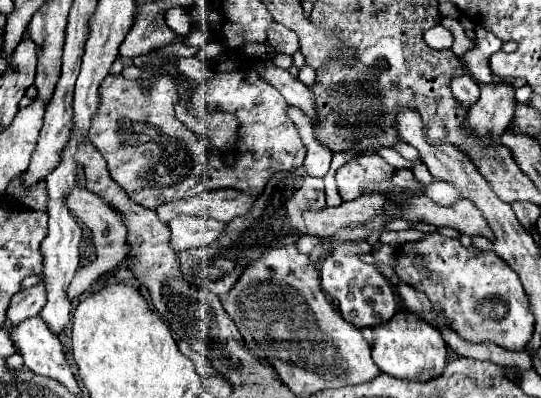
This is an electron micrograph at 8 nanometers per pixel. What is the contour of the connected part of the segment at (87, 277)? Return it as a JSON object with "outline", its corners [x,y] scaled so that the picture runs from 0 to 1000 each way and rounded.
{"outline":[[[140,465],[122,490],[122,520],[133,530],[133,540],[140,540],[170,580],[170,606],[177,621],[177,656],[159,666],[155,676],[144,676],[144,686],[137,691],[137,706],[129,711],[126,751],[137,756],[144,741],[166,731],[177,696],[185,696],[189,686],[196,686],[203,676],[214,676],[222,666],[222,656],[229,656],[229,646],[233,646],[233,575],[226,565],[226,550],[218,545],[218,535],[211,535],[211,525],[203,525],[203,515],[196,515],[181,490],[166,485],[163,475],[155,475],[148,465]]]}

